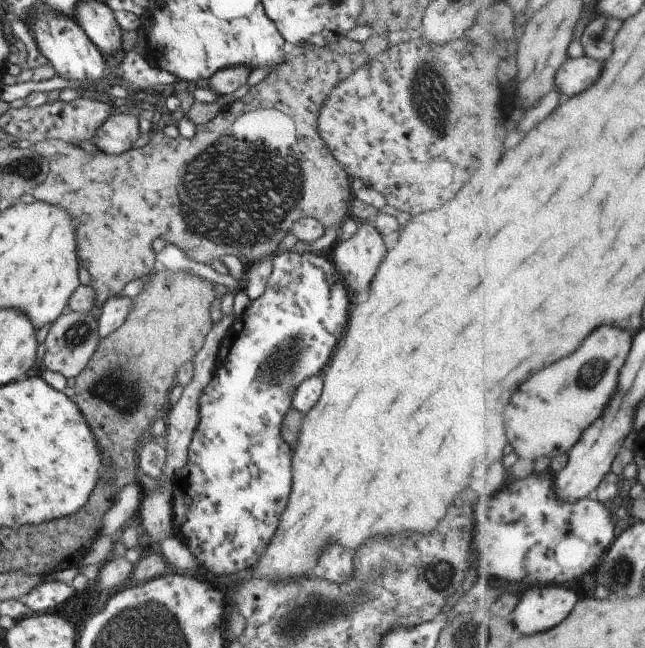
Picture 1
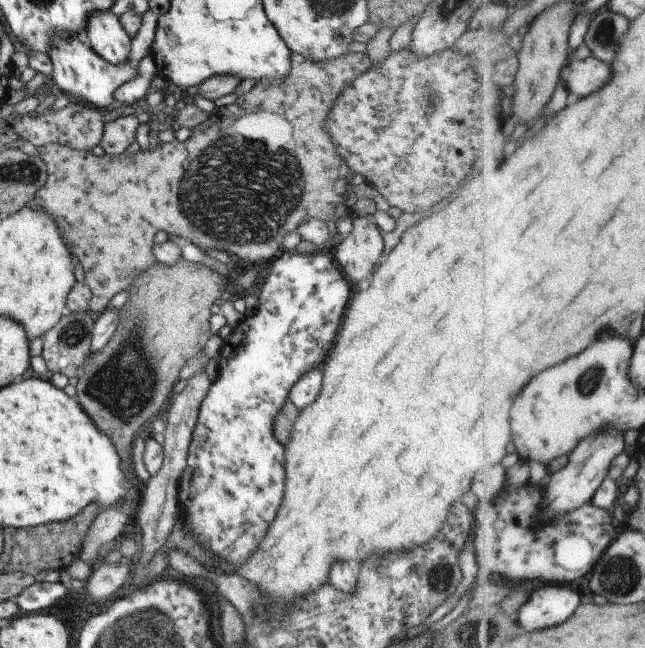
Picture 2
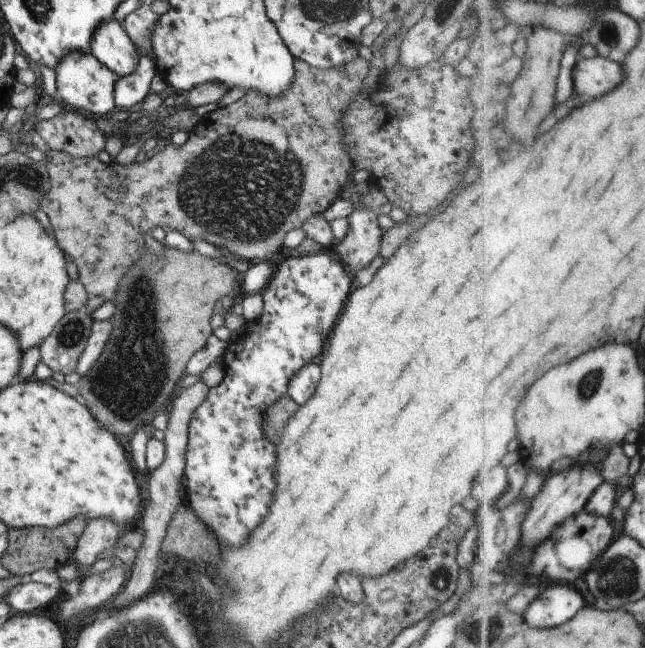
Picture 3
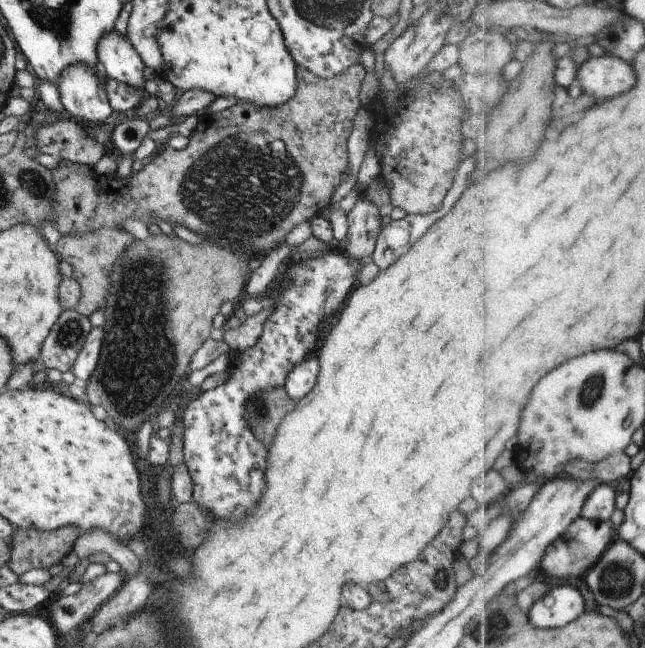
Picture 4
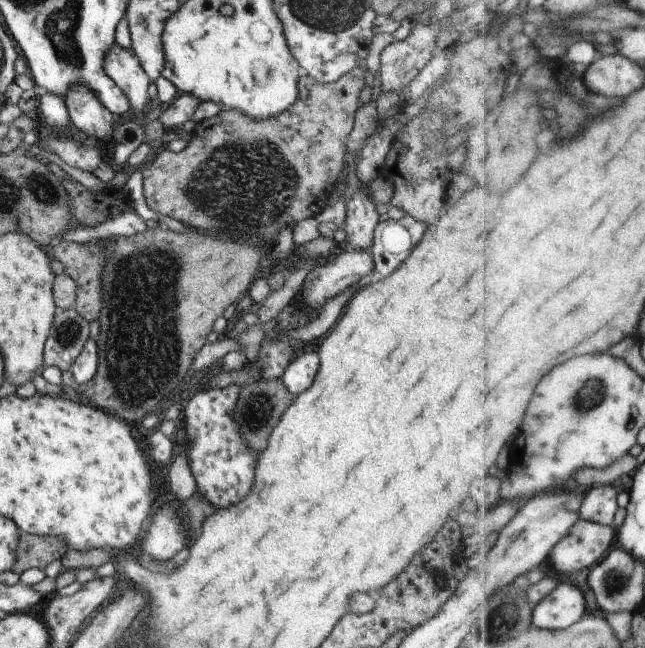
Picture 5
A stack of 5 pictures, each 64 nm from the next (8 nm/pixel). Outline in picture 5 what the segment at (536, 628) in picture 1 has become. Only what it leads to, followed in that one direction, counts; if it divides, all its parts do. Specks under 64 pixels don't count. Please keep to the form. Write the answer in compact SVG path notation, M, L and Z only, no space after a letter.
M562 584L544 602L538 604L534 620L540 628L566 630L578 624L588 612L588 602L584 592L574 584Z

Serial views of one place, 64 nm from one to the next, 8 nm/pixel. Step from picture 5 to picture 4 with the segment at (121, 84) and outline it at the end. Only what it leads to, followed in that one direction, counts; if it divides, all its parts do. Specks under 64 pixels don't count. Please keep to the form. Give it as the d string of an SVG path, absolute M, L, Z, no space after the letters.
M116 28L110 34L102 36L96 46L98 66L108 79L130 84L130 88L142 90L146 84L146 66L138 52L128 41L127 36L120 36Z

